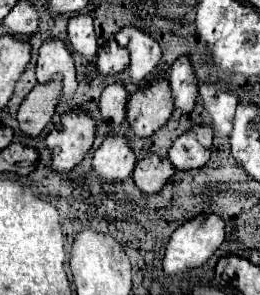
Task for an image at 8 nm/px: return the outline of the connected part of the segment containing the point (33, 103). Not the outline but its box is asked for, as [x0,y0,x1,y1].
[18,77,62,137]

